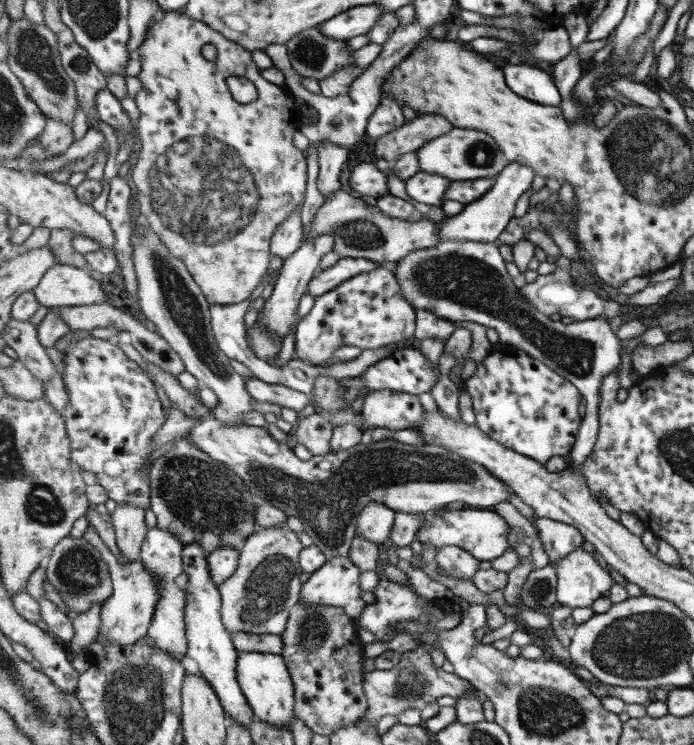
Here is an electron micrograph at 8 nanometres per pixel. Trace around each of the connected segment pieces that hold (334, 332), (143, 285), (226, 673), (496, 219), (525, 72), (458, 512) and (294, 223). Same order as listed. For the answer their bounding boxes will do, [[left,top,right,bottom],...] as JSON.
[[295,265,417,365],[133,214,255,424],[183,542,256,729],[437,163,535,243],[503,64,561,106],[416,506,510,561],[270,209,304,260]]

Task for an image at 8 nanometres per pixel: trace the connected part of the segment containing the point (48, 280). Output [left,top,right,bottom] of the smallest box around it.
[33,266,108,307]

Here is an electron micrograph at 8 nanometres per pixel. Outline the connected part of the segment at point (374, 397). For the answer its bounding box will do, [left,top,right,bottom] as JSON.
[361,389,426,430]

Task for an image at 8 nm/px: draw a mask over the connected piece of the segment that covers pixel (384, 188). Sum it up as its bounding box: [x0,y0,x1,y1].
[344,163,390,200]

